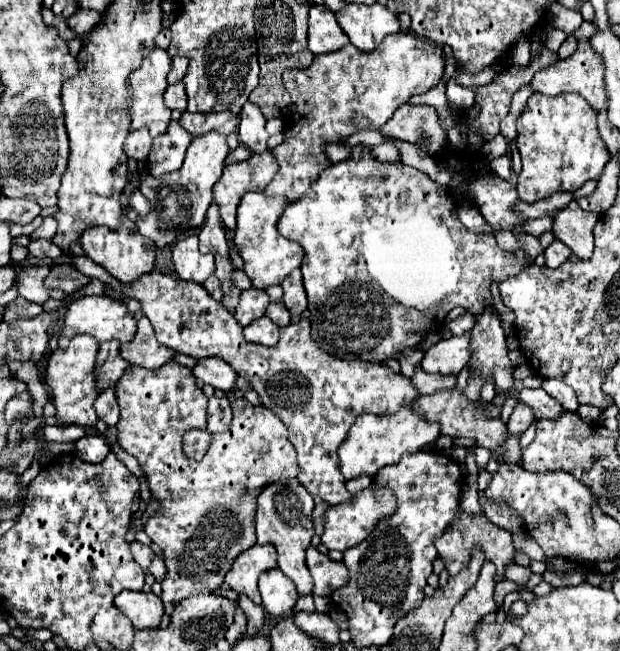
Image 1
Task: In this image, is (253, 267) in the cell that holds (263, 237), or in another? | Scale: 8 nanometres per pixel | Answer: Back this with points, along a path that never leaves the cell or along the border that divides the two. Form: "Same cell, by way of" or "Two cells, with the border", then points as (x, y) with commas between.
Same cell, by way of (265, 250)

